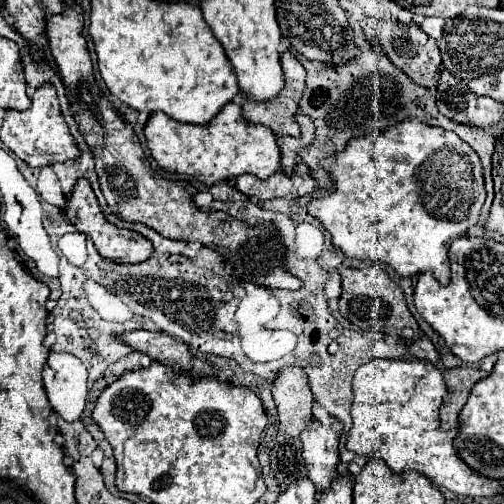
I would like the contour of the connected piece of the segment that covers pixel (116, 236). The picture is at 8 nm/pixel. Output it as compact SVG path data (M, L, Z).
M85 179L77 181L77 185L75 185L75 189L73 189L73 193L71 193L69 201L67 201L65 215L67 215L67 219L75 225L77 231L81 231L83 235L87 235L87 237L95 243L99 255L105 257L105 259L109 259L109 261L115 261L115 263L141 263L141 261L145 261L145 259L151 255L151 251L153 251L153 245L151 245L145 237L141 237L139 233L135 233L135 231L131 231L131 229L119 229L119 227L111 225L111 223L103 217L101 207L99 207L99 203L97 203L97 197L95 197L89 181L85 181Z

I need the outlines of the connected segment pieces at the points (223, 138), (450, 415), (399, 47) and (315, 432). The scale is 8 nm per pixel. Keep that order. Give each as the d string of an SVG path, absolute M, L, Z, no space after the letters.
M227 103L209 123L189 125L179 123L157 111L145 125L145 139L153 159L167 171L195 177L205 185L215 185L225 179L251 173L259 179L267 179L281 171L281 151L275 133L265 125L247 121L241 113L241 105Z
M457 367L457 369L447 369L443 375L447 385L447 395L443 397L441 405L441 429L455 429L459 411L467 403L471 387L483 377L483 373L473 367Z
M377 21L375 23L375 31L377 31L377 39L379 39L381 49L387 53L387 57L399 69L403 69L415 83L419 83L419 85L423 85L427 89L435 89L437 87L437 77L441 77L443 61L441 61L441 51L437 47L435 39L425 35L419 29L419 25L415 25L415 23L393 25L391 21Z
M317 419L301 433L303 461L307 475L317 491L331 489L331 483L339 475L339 453L337 443L341 435L341 423L335 421L331 427L323 427Z

